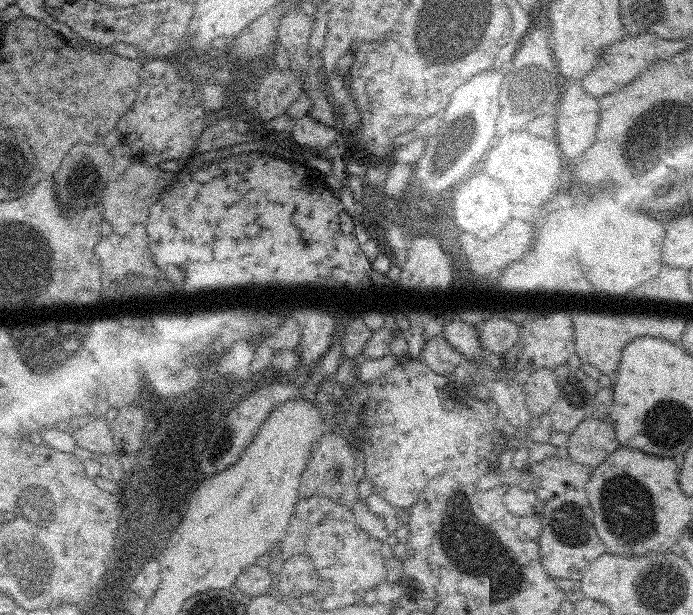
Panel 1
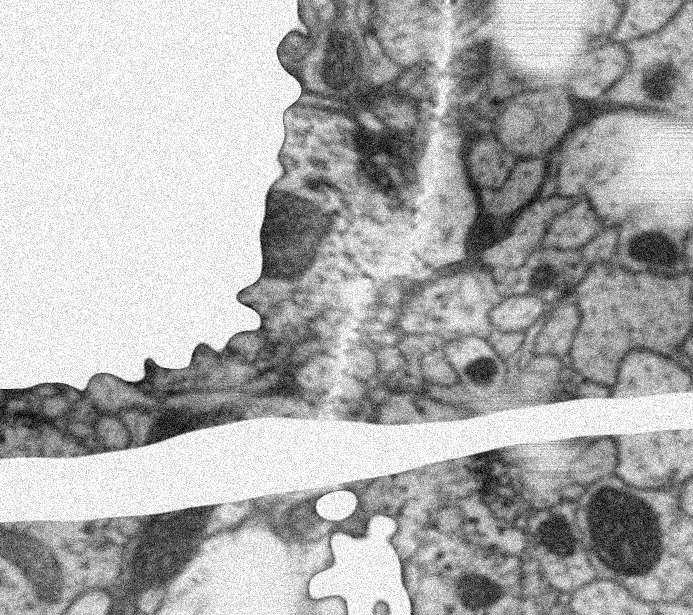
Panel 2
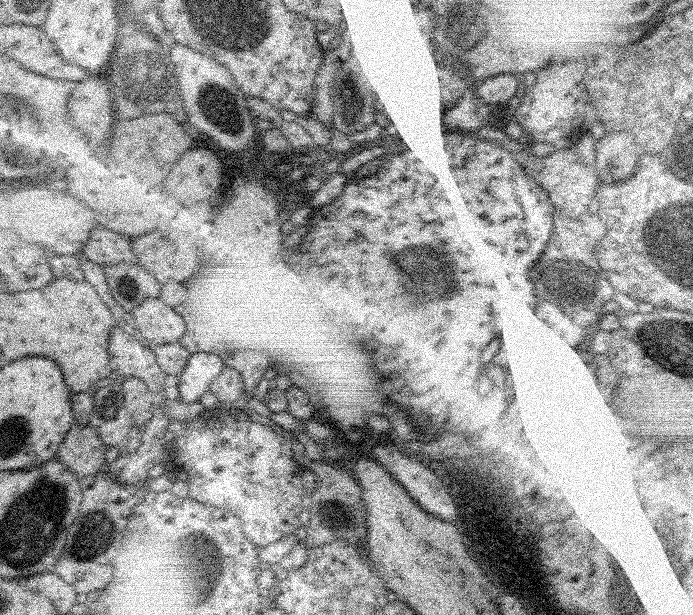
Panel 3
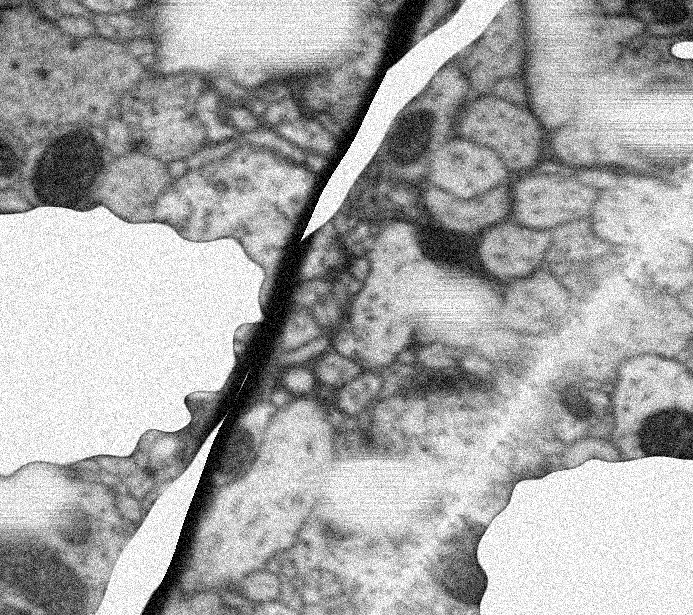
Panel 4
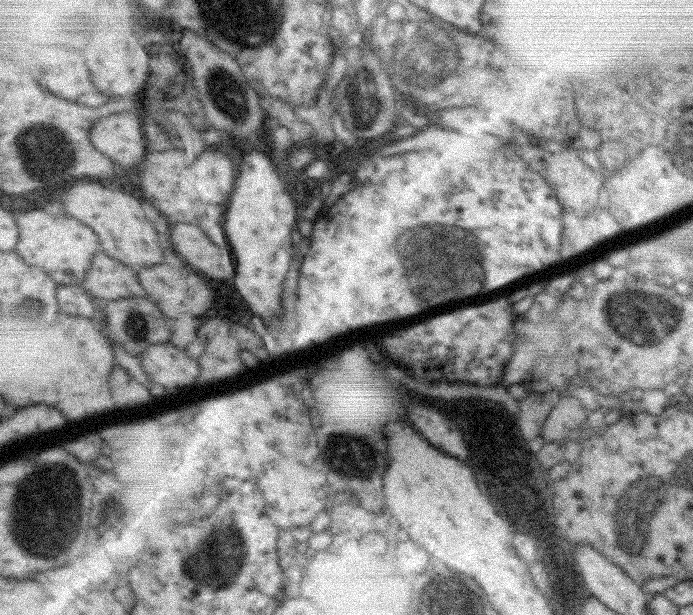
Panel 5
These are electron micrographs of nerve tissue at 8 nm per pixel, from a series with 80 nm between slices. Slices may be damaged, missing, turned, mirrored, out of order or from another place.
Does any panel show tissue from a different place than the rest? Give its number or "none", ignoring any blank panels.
none

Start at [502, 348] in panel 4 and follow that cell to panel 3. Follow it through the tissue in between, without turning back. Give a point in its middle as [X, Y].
[172, 360]

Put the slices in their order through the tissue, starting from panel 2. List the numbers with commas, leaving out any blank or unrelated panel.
2, 5, 3, 1, 4

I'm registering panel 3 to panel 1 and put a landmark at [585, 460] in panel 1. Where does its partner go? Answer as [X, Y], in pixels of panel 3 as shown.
[88, 473]

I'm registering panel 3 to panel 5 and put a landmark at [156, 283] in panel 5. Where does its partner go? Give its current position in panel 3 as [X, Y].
[143, 248]

